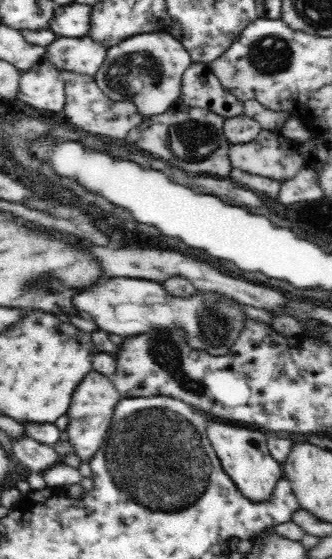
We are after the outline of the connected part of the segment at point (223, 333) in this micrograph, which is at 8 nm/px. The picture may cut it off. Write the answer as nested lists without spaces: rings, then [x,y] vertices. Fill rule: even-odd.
[[[113,277],[93,284],[74,297],[78,316],[95,321],[105,332],[122,337],[137,336],[153,328],[180,328],[186,344],[211,355],[229,354],[241,334],[247,315],[233,297],[216,291],[190,290],[187,297],[171,295],[162,283],[140,278]]]

